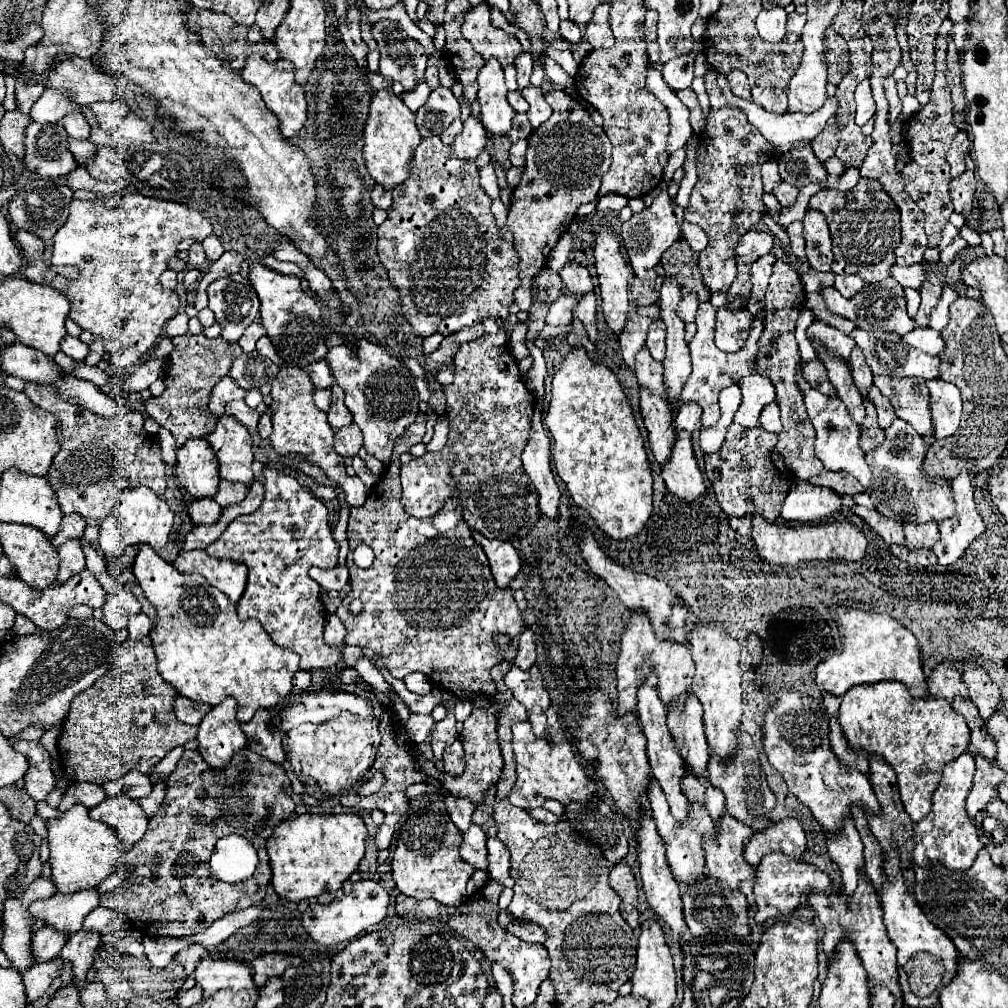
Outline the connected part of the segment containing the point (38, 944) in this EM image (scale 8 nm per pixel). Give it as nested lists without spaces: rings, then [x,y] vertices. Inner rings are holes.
[[[49,925],[41,927],[33,935],[33,955],[35,955],[35,959],[41,963],[41,961],[51,961],[51,959],[59,957],[65,941],[67,941],[65,933],[57,931]]]

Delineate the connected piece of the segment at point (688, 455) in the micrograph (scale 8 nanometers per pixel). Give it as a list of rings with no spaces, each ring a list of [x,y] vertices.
[[[673,419],[673,429],[675,429],[675,445],[671,449],[671,457],[661,467],[661,475],[665,479],[667,489],[673,495],[685,501],[693,501],[705,493],[705,481],[697,467],[691,435],[687,431],[677,429],[675,419]]]

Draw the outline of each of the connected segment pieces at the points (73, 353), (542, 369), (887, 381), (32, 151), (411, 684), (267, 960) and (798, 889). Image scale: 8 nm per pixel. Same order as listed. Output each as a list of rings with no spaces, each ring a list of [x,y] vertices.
[[[65,335],[65,337],[61,339],[61,351],[63,351],[67,357],[75,359],[75,361],[83,361],[83,359],[87,357],[87,353],[89,353],[89,347],[87,347],[85,343],[81,343],[77,337]]]
[[[525,339],[525,343],[534,360],[531,369],[527,372],[527,378],[531,382],[535,397],[541,399],[545,393],[545,377],[547,376],[545,359],[542,350],[536,347],[535,343],[531,343],[527,339]]]
[[[875,377],[873,385],[891,401],[895,415],[913,425],[919,435],[931,437],[929,391],[919,377]]]
[[[31,123],[27,127],[27,153],[23,159],[27,169],[43,177],[59,177],[75,171],[77,161],[69,151],[65,129],[43,129],[45,125],[41,123]]]
[[[411,673],[407,679],[405,679],[405,685],[409,691],[417,693],[417,695],[429,694],[433,687],[429,679],[425,675],[419,675],[419,673]]]
[[[265,955],[265,957],[259,957],[251,963],[253,965],[253,981],[261,989],[261,987],[267,985],[267,981],[271,977],[279,977],[279,975],[285,973],[287,967],[297,967],[301,963],[303,963],[303,959],[293,957],[293,955]]]
[[[773,851],[769,855],[765,855],[759,863],[759,867],[755,869],[755,885],[753,885],[753,893],[755,893],[755,903],[757,903],[757,911],[755,911],[755,921],[757,923],[765,923],[767,919],[779,919],[779,917],[789,917],[793,915],[793,911],[799,905],[799,897],[803,891],[813,891],[813,889],[829,889],[831,881],[829,877],[815,865],[791,859],[785,853]]]

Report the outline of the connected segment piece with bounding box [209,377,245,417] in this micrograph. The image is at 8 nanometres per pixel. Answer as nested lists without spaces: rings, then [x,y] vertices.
[[[223,377],[211,393],[211,403],[209,409],[215,417],[223,417],[225,415],[225,405],[233,399],[245,399],[245,391],[241,387],[235,387],[235,383],[231,383],[231,377]]]

